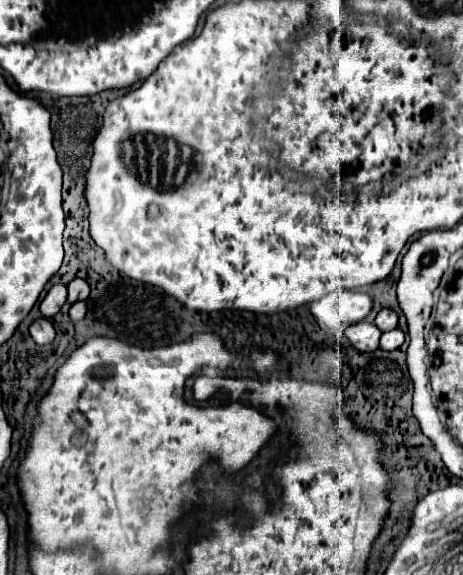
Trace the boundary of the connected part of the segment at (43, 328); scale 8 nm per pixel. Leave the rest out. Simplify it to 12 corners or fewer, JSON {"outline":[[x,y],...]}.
{"outline":[[45,317],[35,319],[29,331],[37,345],[55,339],[55,327]]}

